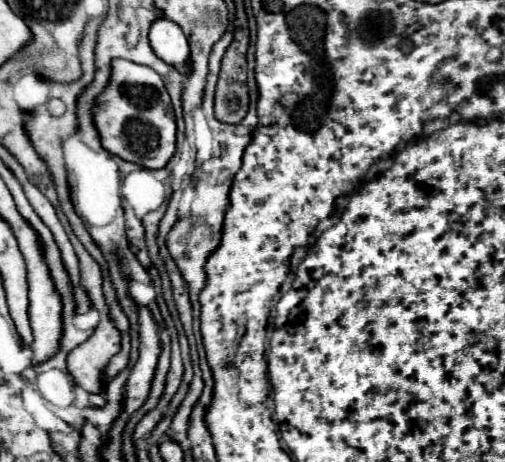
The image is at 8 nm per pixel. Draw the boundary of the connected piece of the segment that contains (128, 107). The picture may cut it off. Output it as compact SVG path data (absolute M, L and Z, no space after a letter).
M111 60L111 78L91 108L101 146L137 166L163 168L175 154L175 114L161 76L149 66Z

